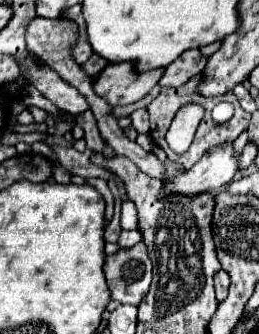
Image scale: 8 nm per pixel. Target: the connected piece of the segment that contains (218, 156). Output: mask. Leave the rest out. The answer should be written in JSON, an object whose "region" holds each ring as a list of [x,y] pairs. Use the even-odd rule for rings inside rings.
{"region":[[[224,142],[208,150],[196,166],[180,172],[176,178],[164,182],[164,194],[180,192],[180,194],[200,194],[200,192],[216,192],[224,188],[234,174],[238,172],[240,156],[234,152],[232,142]]]}

